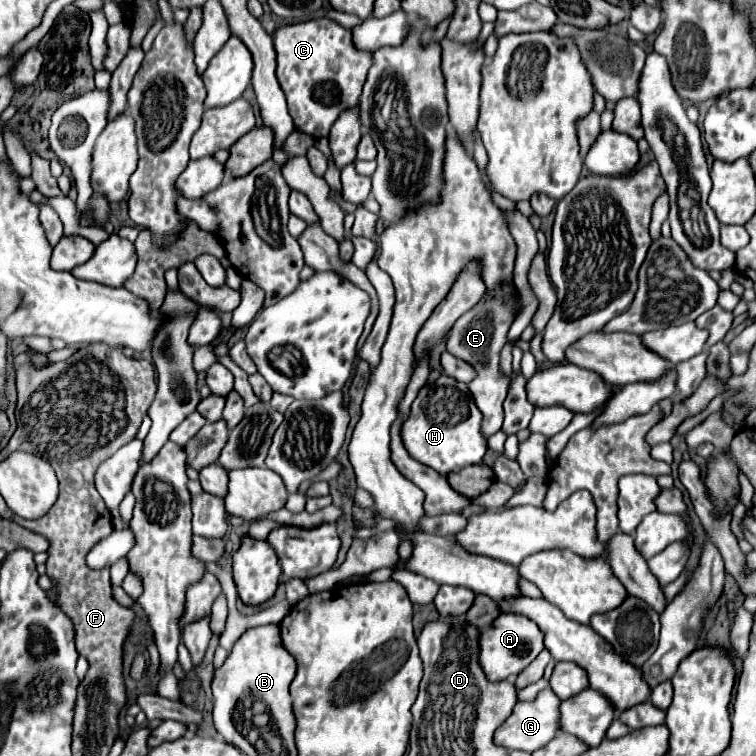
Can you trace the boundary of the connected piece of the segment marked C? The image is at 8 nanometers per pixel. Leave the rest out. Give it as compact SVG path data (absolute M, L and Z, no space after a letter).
M317 18L309 22L297 22L297 24L287 24L281 26L275 36L275 50L277 50L277 80L281 84L281 90L285 92L289 114L295 122L295 128L299 132L305 132L309 136L329 136L329 130L337 116L345 110L351 108L353 104L359 102L361 88L365 84L367 72L373 64L373 52L359 50L353 44L353 34L351 30L343 28L335 20L329 18Z

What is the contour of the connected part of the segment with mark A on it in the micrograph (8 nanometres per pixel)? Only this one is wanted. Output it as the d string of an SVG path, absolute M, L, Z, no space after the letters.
M503 612L487 630L481 632L481 666L487 674L487 678L491 682L495 680L505 680L511 674L517 676L519 672L523 672L537 656L539 652L545 648L543 644L543 632L539 630L539 626L529 620L523 614L513 614L513 612Z

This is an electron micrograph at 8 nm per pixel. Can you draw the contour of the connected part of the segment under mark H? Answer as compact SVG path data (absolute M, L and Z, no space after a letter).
M441 376L433 386L421 388L411 406L411 416L403 426L403 444L409 454L425 466L447 476L465 466L479 464L487 452L487 436L481 432L483 414L475 406L475 400L467 384Z

